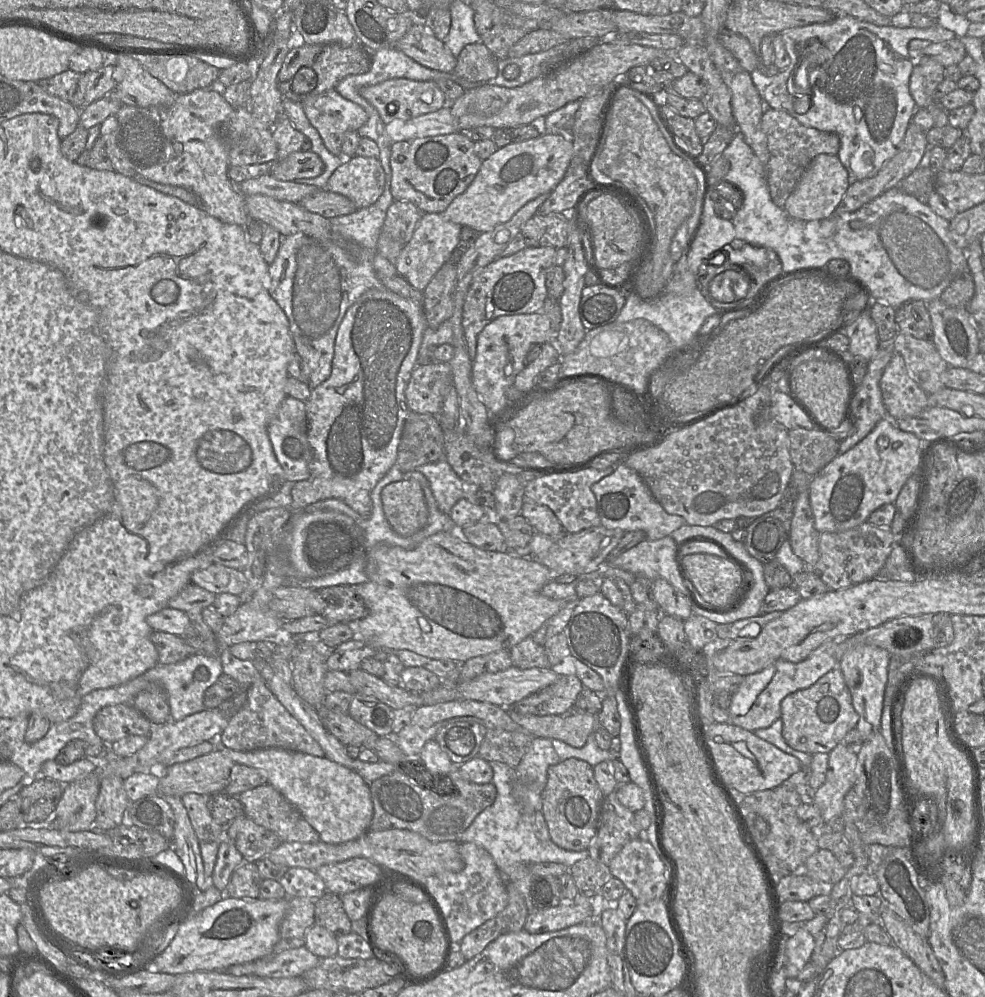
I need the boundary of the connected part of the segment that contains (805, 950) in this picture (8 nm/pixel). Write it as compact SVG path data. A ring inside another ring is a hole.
M799 929L786 943L786 976L795 981L810 961L815 948L814 937L805 929Z

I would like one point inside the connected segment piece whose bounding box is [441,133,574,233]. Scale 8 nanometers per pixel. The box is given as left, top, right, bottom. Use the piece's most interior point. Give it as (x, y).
(514, 174)

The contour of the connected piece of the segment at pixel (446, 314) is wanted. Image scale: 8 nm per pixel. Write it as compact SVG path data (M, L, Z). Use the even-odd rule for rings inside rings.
M445 263L423 290L423 311L430 328L436 329L450 319L456 281L456 264Z

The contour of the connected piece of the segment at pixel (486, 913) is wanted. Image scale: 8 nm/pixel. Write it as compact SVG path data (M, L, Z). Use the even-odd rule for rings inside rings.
M471 842L460 843L459 853L465 863L461 872L442 872L427 877L423 882L439 907L455 946L468 933L499 914L508 904L507 882L492 856L484 848Z

